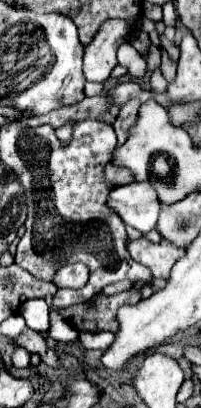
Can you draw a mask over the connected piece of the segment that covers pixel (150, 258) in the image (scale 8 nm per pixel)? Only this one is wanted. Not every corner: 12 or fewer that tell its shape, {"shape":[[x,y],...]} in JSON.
{"shape":[[145,237],[127,241],[137,263],[167,279],[183,247]]}

